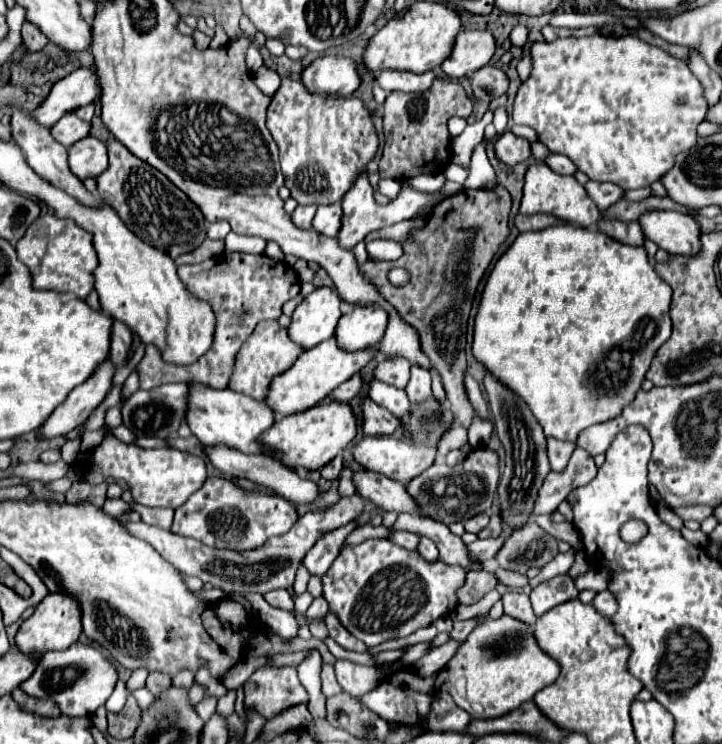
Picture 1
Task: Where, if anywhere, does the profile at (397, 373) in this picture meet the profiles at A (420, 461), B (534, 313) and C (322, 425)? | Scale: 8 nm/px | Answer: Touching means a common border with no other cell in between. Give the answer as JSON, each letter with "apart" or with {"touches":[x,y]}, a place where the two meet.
{"A":"apart","B":"apart","C":"apart"}

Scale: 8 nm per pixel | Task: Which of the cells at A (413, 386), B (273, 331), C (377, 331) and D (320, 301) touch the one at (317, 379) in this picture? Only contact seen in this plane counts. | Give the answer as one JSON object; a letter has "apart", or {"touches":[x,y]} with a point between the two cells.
{"A":"apart","B":{"touches":[280,373]},"C":{"touches":[349,351]},"D":{"touches":[319,343]}}

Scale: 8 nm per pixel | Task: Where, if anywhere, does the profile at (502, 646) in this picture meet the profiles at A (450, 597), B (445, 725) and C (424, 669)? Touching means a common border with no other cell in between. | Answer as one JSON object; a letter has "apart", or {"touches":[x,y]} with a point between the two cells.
{"A":"apart","B":{"touches":[456,703]},"C":{"touches":[451,658]}}

